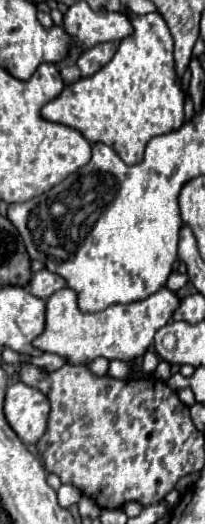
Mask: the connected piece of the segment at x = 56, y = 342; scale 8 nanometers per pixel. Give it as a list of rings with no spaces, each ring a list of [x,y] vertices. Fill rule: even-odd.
[[[63,287],[47,299],[47,325],[43,335],[39,335],[33,345],[45,353],[69,357],[67,361],[73,365],[85,365],[85,361],[95,357],[107,357],[109,361],[131,361],[143,357],[143,353],[153,343],[155,333],[169,323],[177,307],[177,293],[161,287],[157,293],[133,305],[111,305],[99,313],[83,313],[77,307],[77,293],[69,287]]]

